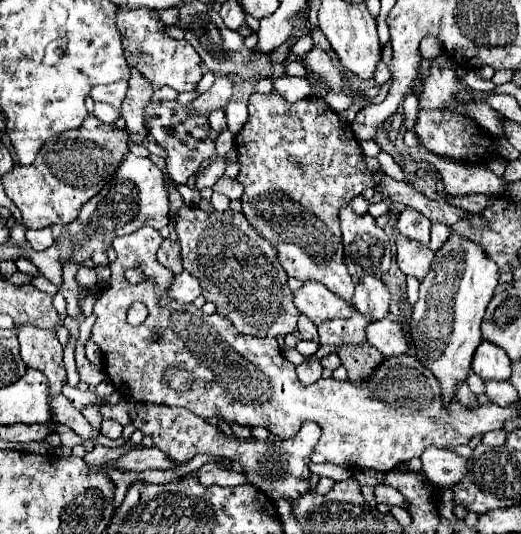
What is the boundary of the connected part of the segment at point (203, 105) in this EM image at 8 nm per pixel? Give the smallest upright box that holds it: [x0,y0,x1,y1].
[190,76,232,116]

